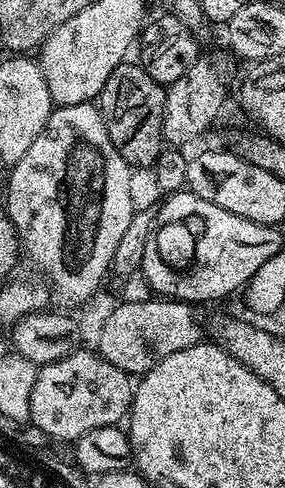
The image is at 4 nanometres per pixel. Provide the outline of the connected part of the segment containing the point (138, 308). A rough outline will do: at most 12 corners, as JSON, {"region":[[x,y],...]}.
{"region":[[128,300],[95,347],[110,366],[143,374],[201,343],[193,305]]}

